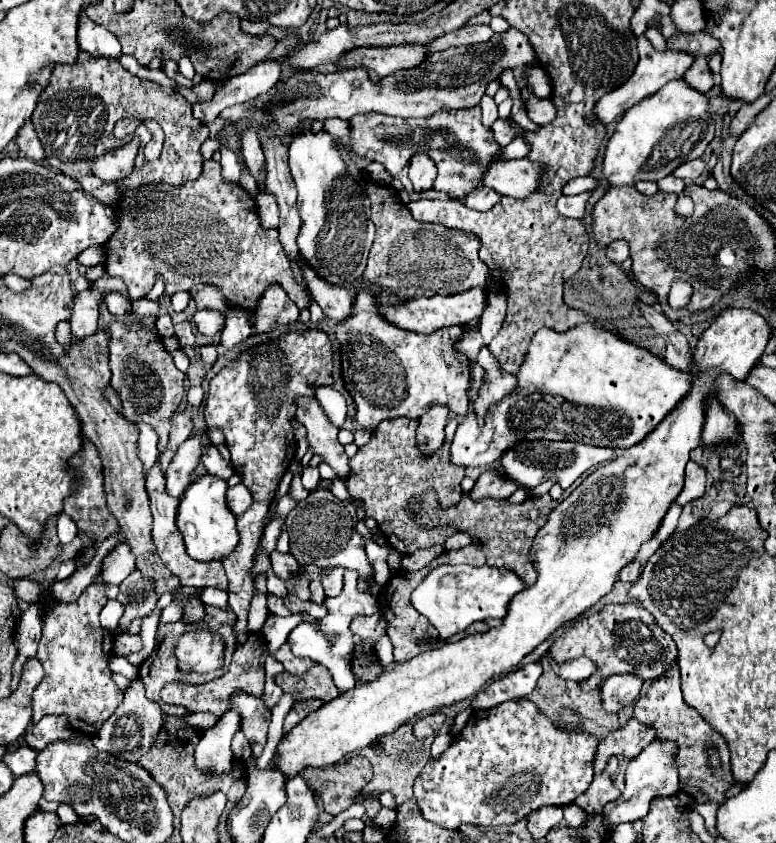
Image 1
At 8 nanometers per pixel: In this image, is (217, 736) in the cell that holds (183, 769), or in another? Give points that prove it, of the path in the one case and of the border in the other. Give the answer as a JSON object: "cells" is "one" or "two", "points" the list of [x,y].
{"cells":"two","points":[[202,730],[193,754],[193,764],[196,766],[196,769],[199,769],[205,776],[223,776],[223,774],[232,772],[235,759]]}

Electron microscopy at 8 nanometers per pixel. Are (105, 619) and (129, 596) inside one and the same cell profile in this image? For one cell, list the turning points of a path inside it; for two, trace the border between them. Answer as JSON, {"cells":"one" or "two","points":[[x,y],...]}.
{"cells":"two","points":[[117,599],[123,605],[123,615],[119,622],[120,629]]}

